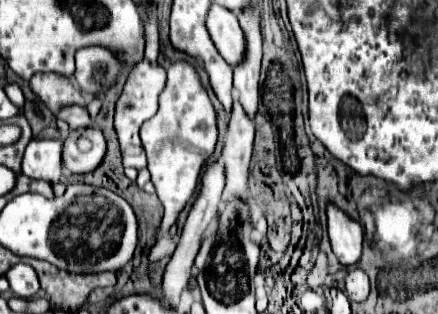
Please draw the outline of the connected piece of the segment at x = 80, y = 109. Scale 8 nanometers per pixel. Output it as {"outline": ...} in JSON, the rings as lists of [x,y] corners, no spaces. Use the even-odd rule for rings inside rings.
{"outline":[[[70,104],[68,108],[60,108],[60,112],[54,112],[56,120],[66,120],[70,124],[72,130],[80,130],[80,128],[88,128],[92,126],[92,118],[88,116],[86,108],[84,106],[78,106],[78,104]]]}

